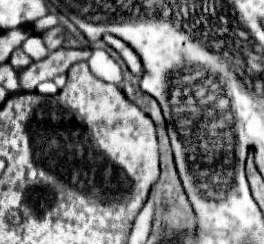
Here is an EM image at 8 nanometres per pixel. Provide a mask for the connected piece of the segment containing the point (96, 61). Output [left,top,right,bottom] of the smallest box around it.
[90,50,124,90]

